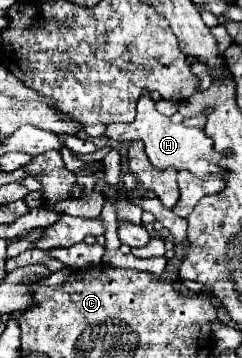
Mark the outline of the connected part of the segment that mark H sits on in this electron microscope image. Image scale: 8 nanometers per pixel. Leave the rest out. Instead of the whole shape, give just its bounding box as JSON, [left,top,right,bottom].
[106,91,224,177]

